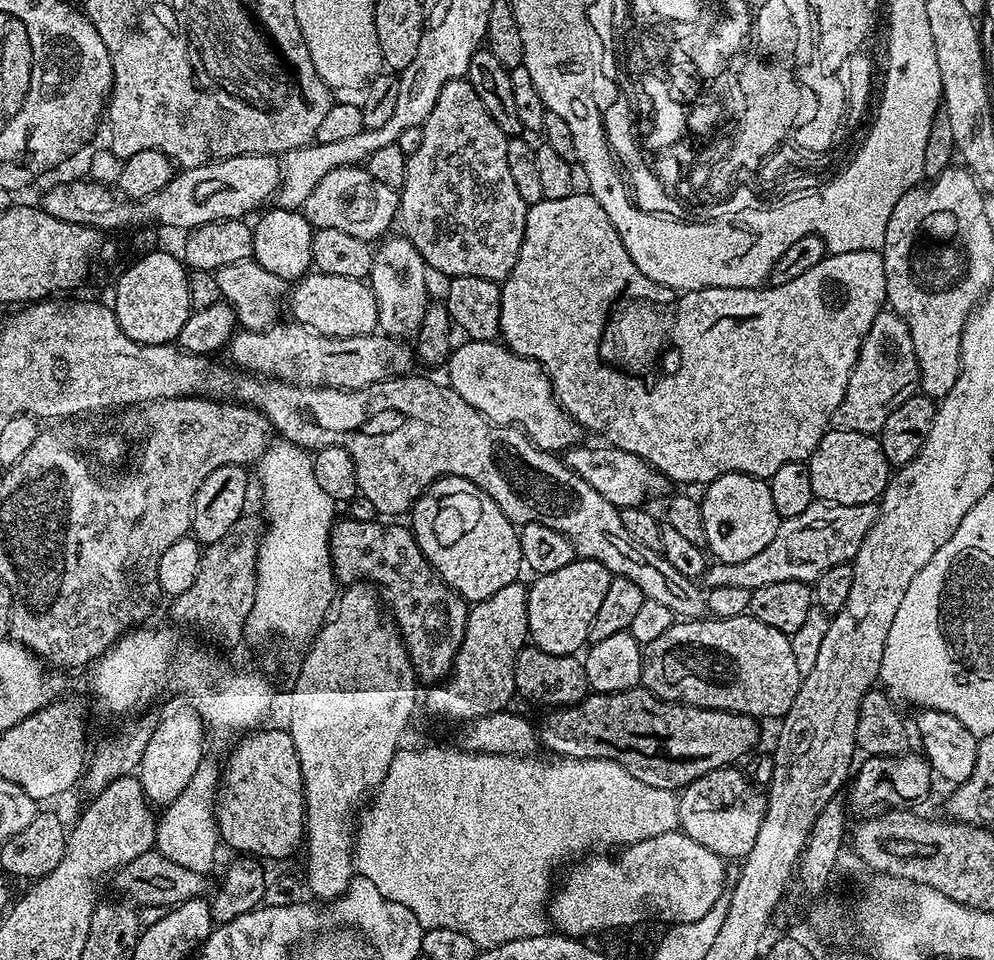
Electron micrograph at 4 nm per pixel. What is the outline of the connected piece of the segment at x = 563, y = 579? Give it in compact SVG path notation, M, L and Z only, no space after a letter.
M583 558L571 560L566 566L562 566L562 570L554 570L554 574L536 576L528 588L528 634L531 643L550 654L570 656L579 653L588 644L590 622L594 622L594 614L598 614L598 605L601 604L612 578L612 573L606 570L606 566L602 566L602 562Z

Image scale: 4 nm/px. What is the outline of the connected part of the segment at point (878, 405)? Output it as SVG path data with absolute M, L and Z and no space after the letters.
M882 311L874 318L862 342L854 370L846 382L846 394L842 394L842 402L832 415L832 424L851 432L879 433L886 418L890 418L906 398L917 395L919 383L918 358L906 322L896 312Z

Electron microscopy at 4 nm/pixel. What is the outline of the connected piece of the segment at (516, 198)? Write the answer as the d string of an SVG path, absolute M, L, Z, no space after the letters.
M468 79L451 80L446 82L446 86L442 86L438 100L434 102L434 110L430 110L430 118L426 118L426 122L422 125L422 142L419 144L418 150L414 150L414 154L408 157L406 178L403 186L398 190L400 194L399 227L404 227L403 235L416 247L418 254L424 259L425 265L433 273L441 272L444 278L473 276L474 278L503 282L514 270L514 262L518 262L518 254L522 250L522 238L526 230L526 214L530 206L522 198L522 194L518 194L518 189L514 187L514 177L510 175L510 166L506 162L508 142L509 137L504 135L498 122L494 122L494 118L490 118L486 106L482 106L478 94L474 94L474 86L470 86Z

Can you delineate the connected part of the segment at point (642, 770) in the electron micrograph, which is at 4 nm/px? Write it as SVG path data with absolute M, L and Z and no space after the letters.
M643 686L625 692L592 692L577 704L553 708L545 713L540 724L538 720L538 740L543 747L545 744L556 752L554 754L569 760L613 760L634 774L638 782L646 782L646 786L665 788L671 792L687 788L690 782L702 778L702 774L710 774L710 770L726 768L743 761L760 740L761 721L757 717L675 704L673 700L658 698Z

